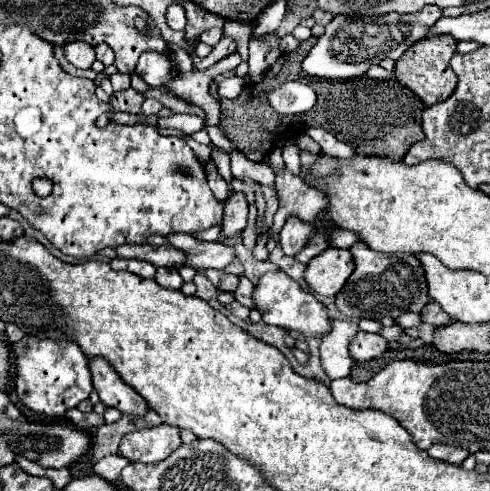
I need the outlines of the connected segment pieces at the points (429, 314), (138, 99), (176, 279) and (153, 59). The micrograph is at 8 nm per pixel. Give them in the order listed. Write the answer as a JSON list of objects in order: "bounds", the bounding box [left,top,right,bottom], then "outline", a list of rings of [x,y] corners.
[{"bounds":[420,302,452,326],"outline":[[[428,302],[426,308],[420,310],[420,320],[426,324],[432,324],[432,326],[444,326],[444,324],[452,322],[452,318],[434,302]]]},{"bounds":[110,88,144,114],"outline":[[[132,88],[122,90],[122,92],[114,92],[110,96],[110,106],[114,112],[128,112],[128,114],[138,114],[140,106],[144,102],[144,96]]]},{"bounds":[154,268,184,290],"outline":[[[158,268],[156,270],[156,278],[154,278],[160,286],[164,288],[170,288],[170,290],[180,290],[180,286],[184,284],[178,270],[174,268]]]},{"bounds":[136,52,176,86],"outline":[[[146,52],[140,56],[136,70],[138,76],[142,76],[142,80],[148,86],[162,86],[166,82],[170,82],[176,76],[176,66],[172,64],[172,60],[164,54],[158,52]]]}]

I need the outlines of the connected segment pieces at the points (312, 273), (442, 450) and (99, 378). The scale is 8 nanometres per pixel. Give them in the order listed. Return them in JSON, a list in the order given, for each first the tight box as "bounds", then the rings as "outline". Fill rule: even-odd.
[{"bounds":[304,248,354,296],"outline":[[[328,248],[326,252],[310,260],[304,272],[304,280],[314,292],[324,296],[336,296],[352,272],[354,272],[352,254],[348,250]]]},{"bounds":[428,444,468,464],"outline":[[[434,444],[428,454],[432,458],[438,458],[442,462],[450,462],[450,464],[462,464],[462,460],[468,456],[466,450],[458,448],[458,446],[450,446],[450,444]]]},{"bounds":[90,358,148,416],"outline":[[[92,358],[90,372],[92,372],[94,390],[98,392],[104,406],[116,408],[122,414],[130,414],[130,416],[144,416],[148,412],[146,400],[138,392],[134,392],[134,388],[124,384],[120,376],[114,372],[114,368],[106,364],[106,360]]]}]

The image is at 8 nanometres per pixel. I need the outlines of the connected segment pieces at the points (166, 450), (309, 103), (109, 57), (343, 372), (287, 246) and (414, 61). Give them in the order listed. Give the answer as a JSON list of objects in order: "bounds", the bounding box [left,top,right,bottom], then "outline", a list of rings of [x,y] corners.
[{"bounds":[120,424,182,462],"outline":[[[166,424],[156,428],[134,430],[122,438],[120,454],[126,456],[130,462],[160,462],[182,444],[178,432],[180,428]]]},{"bounds":[268,81,316,114],"outline":[[[291,81],[287,86],[274,88],[268,94],[270,106],[280,114],[300,114],[316,104],[316,94],[308,84]]]},{"bounds":[94,42,114,66],"outline":[[[106,42],[96,44],[94,50],[96,50],[96,60],[100,60],[104,66],[110,66],[114,62],[114,50]]]},{"bounds":[320,318,358,380],"outline":[[[334,318],[330,322],[330,332],[326,336],[322,336],[320,362],[330,380],[346,378],[350,374],[354,364],[350,364],[348,342],[354,338],[356,332],[358,332],[356,322]]]},{"bounds":[278,216,316,256],"outline":[[[290,216],[278,234],[280,248],[284,250],[286,256],[296,256],[314,238],[314,232],[316,232],[316,228],[312,224],[306,224],[306,222],[298,220],[296,216]]]},{"bounds":[396,36,456,106],"outline":[[[428,36],[420,42],[416,42],[410,50],[404,52],[404,56],[396,62],[396,78],[398,82],[402,82],[404,86],[408,86],[416,96],[420,96],[420,100],[426,106],[432,106],[436,102],[442,102],[446,98],[450,98],[450,94],[456,88],[456,74],[452,72],[452,68],[448,66],[450,58],[456,54],[456,40],[452,36]]]}]

